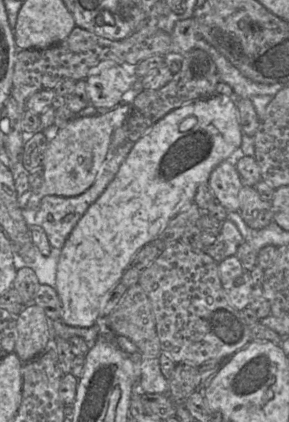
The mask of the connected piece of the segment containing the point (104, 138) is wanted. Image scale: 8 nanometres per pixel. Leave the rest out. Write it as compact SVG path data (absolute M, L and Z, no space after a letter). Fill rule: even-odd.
M130 96L116 108L102 114L76 117L61 128L52 126L43 130L50 141L44 158L43 182L33 193L42 198L47 195L74 197L89 189L107 160L115 130L126 123L129 114Z

